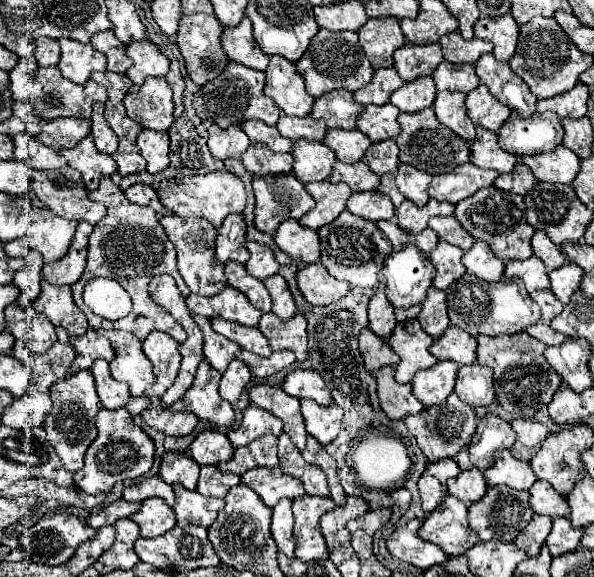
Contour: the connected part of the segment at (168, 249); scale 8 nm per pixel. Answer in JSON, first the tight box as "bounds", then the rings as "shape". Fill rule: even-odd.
{"bounds":[72,176,190,342],"shape":[[[108,176],[102,178],[100,186],[96,190],[92,190],[88,194],[88,198],[96,200],[96,202],[102,202],[108,208],[106,216],[98,224],[94,224],[94,232],[90,234],[90,248],[88,248],[86,270],[84,270],[80,282],[72,286],[74,302],[86,314],[90,328],[94,328],[94,330],[120,328],[120,330],[132,332],[136,338],[142,338],[142,334],[150,334],[152,330],[162,330],[162,332],[170,334],[176,342],[184,342],[186,340],[186,330],[164,308],[158,308],[152,302],[150,294],[148,294],[148,282],[156,274],[172,274],[176,278],[180,294],[184,298],[190,294],[188,286],[184,284],[184,280],[182,280],[182,276],[178,272],[174,246],[168,240],[164,228],[160,226],[160,222],[156,218],[156,212],[152,208],[148,208],[148,206],[138,206],[138,204],[128,202],[128,198],[124,196],[122,188],[116,182],[112,182],[112,178],[108,178]],[[96,276],[106,276],[106,278],[112,278],[112,280],[120,282],[122,288],[130,294],[130,298],[132,298],[132,312],[126,318],[110,322],[110,320],[104,320],[100,316],[96,316],[84,304],[84,300],[82,300],[82,288],[84,288],[84,284],[88,280],[92,280]]]}

